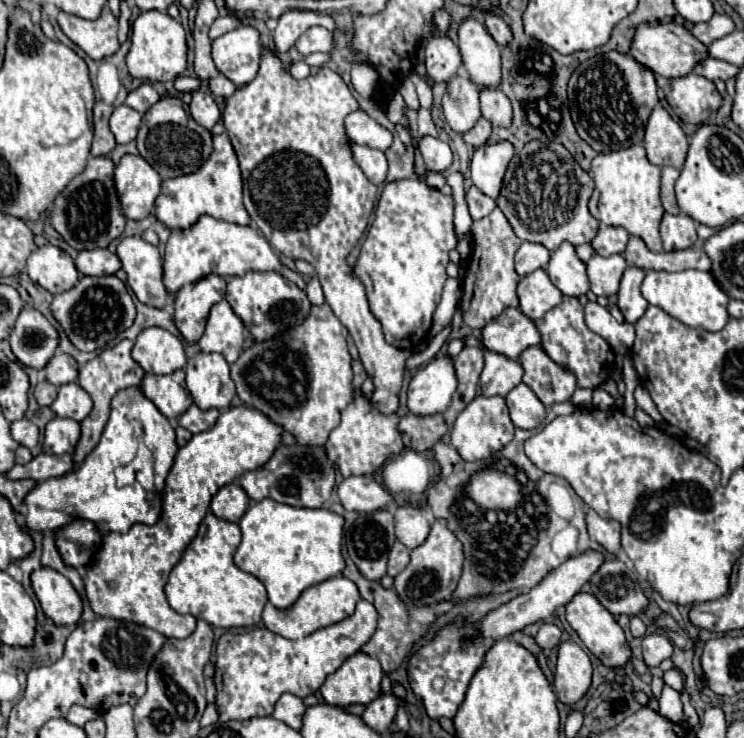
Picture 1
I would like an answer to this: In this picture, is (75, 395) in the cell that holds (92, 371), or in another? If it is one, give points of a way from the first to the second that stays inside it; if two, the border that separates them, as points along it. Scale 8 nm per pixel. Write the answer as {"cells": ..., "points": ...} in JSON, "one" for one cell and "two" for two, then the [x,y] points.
{"cells":"two","points":[[78,382],[81,388],[91,396],[93,401],[91,413],[79,424]]}

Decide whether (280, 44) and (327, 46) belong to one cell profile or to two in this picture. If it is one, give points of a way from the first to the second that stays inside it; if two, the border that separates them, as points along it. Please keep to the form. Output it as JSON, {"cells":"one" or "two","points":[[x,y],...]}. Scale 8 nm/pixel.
{"cells":"two","points":[[295,47],[301,34],[304,34],[314,25],[325,26],[326,29],[332,32]]}

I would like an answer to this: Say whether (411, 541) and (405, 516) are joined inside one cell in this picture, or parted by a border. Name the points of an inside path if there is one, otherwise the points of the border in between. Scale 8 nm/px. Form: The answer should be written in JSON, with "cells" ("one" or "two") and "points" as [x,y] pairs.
{"cells":"one","points":[[413,529]]}

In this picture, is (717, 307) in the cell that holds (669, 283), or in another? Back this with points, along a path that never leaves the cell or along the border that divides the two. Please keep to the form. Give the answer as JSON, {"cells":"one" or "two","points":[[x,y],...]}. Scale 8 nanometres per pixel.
{"cells":"one","points":[[691,298]]}

